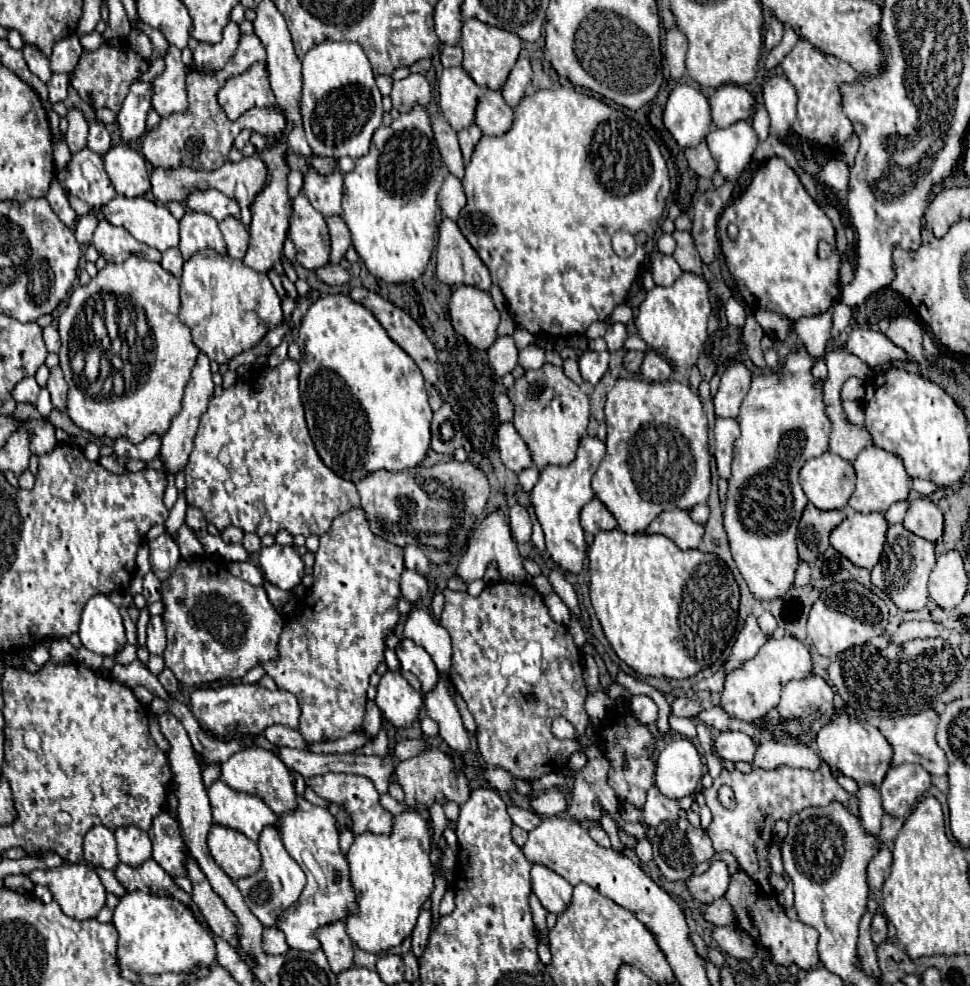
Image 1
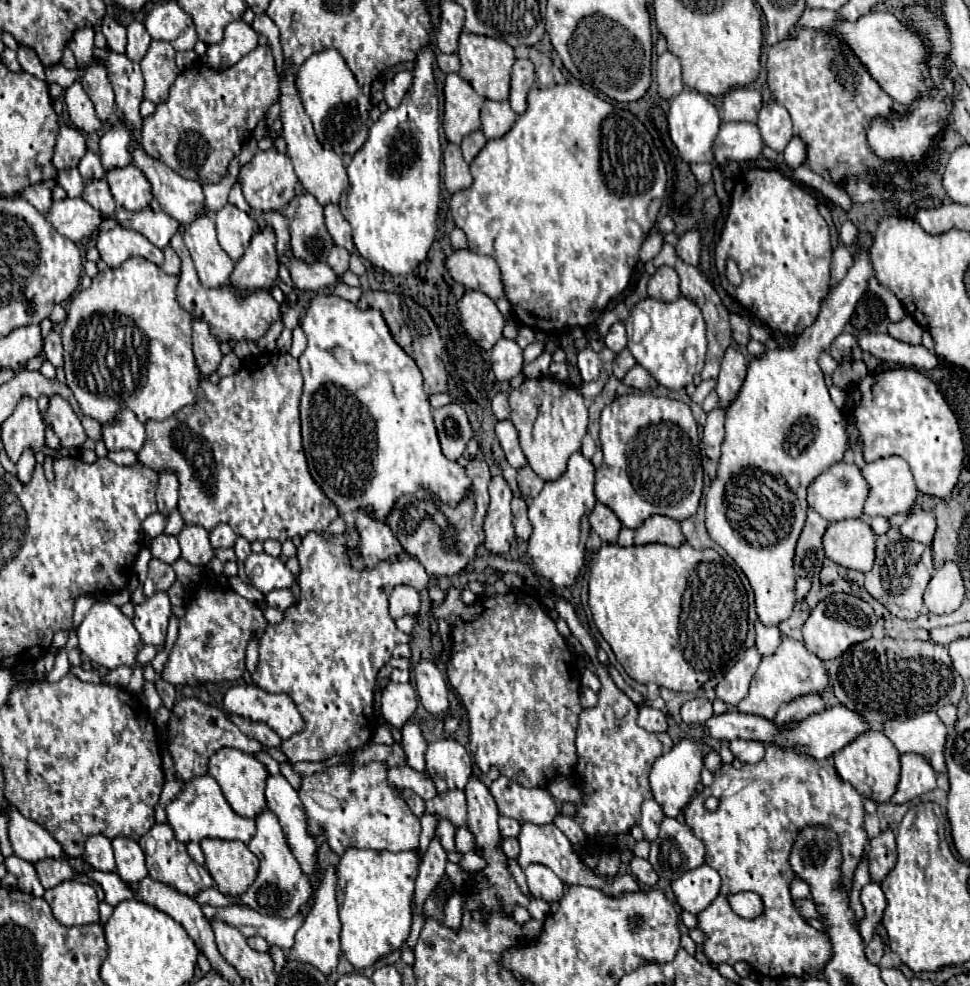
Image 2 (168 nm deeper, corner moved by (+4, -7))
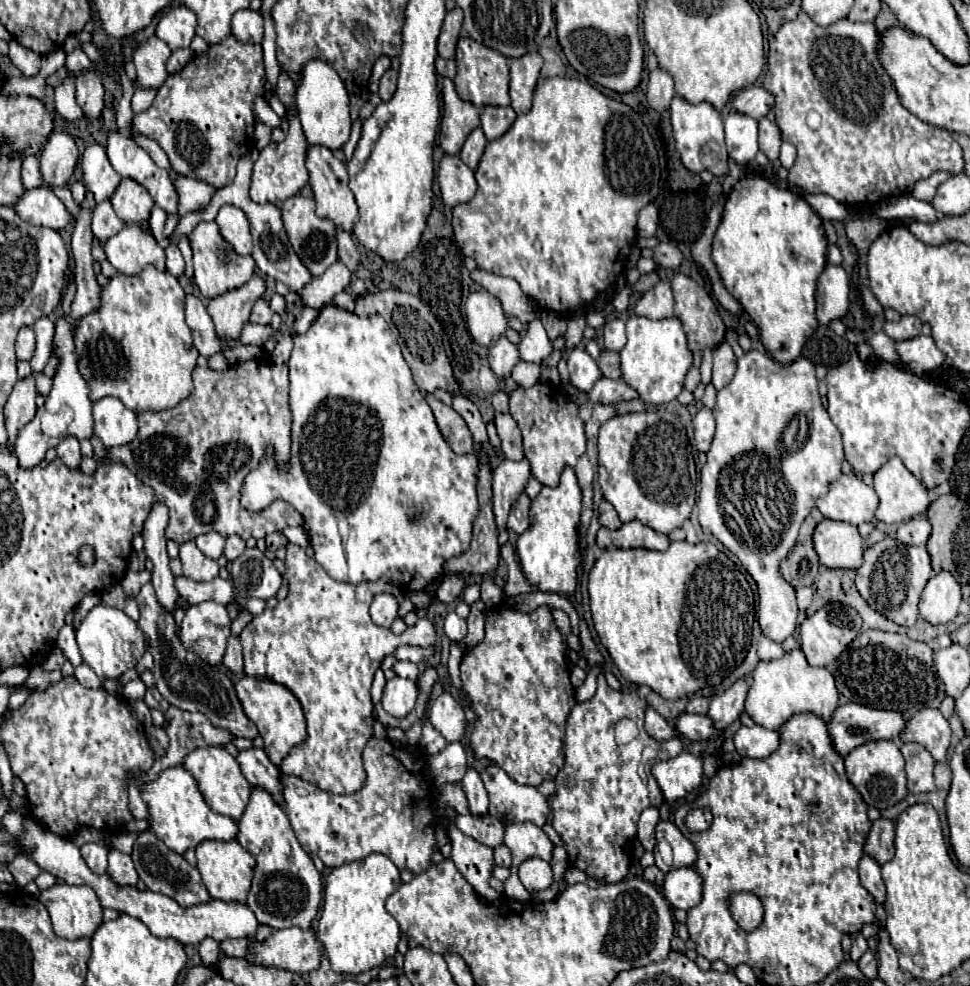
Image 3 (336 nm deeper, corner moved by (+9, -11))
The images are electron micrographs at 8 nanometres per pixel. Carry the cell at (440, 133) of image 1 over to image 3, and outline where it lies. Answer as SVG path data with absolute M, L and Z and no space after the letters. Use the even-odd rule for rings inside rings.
M445 155L441 159L437 181L441 187L443 203L449 207L467 203L477 191L477 181L473 177L473 171L457 155Z

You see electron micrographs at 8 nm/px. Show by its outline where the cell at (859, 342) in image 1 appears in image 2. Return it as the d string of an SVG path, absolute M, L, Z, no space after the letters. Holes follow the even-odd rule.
M866 333L858 337L858 345L862 351L872 353L878 359L896 363L896 365L906 365L914 369L934 369L938 365L938 357L926 349L924 345L910 345L902 343L888 333Z

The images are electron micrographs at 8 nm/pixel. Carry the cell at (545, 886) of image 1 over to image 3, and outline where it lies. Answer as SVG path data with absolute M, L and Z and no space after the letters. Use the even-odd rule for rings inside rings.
M533 857L533 859L527 859L525 863L521 863L519 879L529 893L537 893L537 891L545 891L553 885L553 871L551 871L549 863Z

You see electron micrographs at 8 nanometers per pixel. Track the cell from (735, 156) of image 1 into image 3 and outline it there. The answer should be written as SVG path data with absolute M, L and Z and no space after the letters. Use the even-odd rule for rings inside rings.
M729 113L725 119L725 143L729 157L739 165L753 161L757 153L757 121L741 113Z

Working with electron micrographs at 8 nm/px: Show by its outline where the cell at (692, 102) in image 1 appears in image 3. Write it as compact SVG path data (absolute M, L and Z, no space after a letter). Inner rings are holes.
M673 97L671 103L671 125L673 125L673 139L675 139L675 147L677 153L681 155L681 163L693 171L699 173L703 169L709 169L713 175L717 177L725 177L729 173L729 157L727 157L727 149L725 149L725 141L723 141L723 121L719 117L719 113L713 109L713 105L709 103L689 103L683 97ZM715 143L717 149L709 151L707 145ZM707 151L707 157L703 157L703 153Z

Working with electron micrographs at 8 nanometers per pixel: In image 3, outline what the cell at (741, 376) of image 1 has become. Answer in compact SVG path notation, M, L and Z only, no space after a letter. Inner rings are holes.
M723 341L713 351L713 385L717 391L731 383L731 379L735 375L735 365L737 365L737 359L735 359L729 343Z

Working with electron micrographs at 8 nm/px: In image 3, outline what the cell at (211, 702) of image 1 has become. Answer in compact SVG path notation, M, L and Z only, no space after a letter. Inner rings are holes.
M253 677L239 679L239 683L235 685L235 691L237 691L237 697L241 701L245 715L249 717L249 721L253 721L257 725L259 735L265 741L267 757L275 765L279 765L281 759L289 753L289 749L303 743L307 737L305 717L303 717L303 709L299 705L297 697L283 685L277 685L267 679L253 679Z

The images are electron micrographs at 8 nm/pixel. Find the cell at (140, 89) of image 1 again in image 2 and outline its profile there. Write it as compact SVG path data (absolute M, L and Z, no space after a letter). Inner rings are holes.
M126 125L112 127L110 131L106 131L100 137L98 151L100 151L100 161L104 167L104 173L130 165L130 141L132 141L132 135Z

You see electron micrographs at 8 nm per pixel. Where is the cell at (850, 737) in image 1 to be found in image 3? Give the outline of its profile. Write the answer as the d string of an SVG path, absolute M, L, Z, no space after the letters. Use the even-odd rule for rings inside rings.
M897 741L865 743L861 747L855 747L845 757L847 779L861 793L865 803L869 807L877 807L879 811L899 803L907 795L907 789L905 789L905 769L903 767L905 767L905 761L903 761L903 755L899 751L899 743ZM867 783L869 783L869 791L867 791Z

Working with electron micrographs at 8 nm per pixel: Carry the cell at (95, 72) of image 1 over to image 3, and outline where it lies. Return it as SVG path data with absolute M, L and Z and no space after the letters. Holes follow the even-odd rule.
M83 71L77 75L77 103L87 119L99 119L103 113L105 89L95 71Z

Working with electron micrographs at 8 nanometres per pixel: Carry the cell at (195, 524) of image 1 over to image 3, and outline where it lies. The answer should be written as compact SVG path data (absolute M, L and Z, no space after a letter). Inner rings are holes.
M185 541L179 545L179 559L183 563L183 575L193 581L211 581L219 573L219 565L207 559L195 545L195 541Z

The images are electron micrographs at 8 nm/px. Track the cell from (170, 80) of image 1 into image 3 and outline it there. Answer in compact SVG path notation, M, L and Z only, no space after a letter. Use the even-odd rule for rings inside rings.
M155 35L141 43L133 55L133 63L137 69L137 87L159 89L161 83L165 83L165 79L169 77L167 73L169 57L171 49Z

